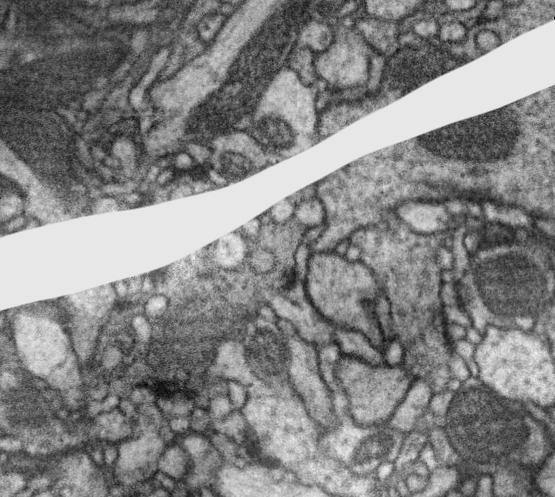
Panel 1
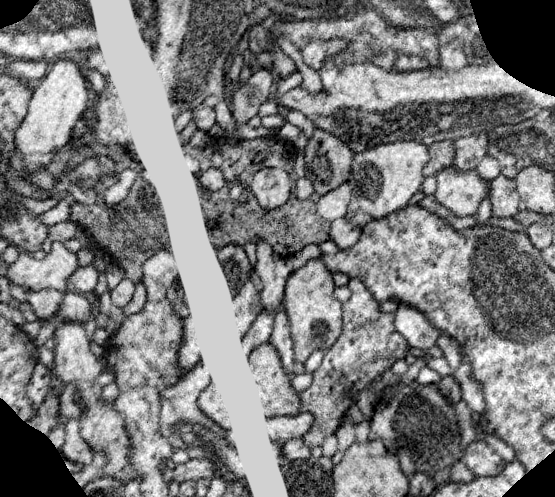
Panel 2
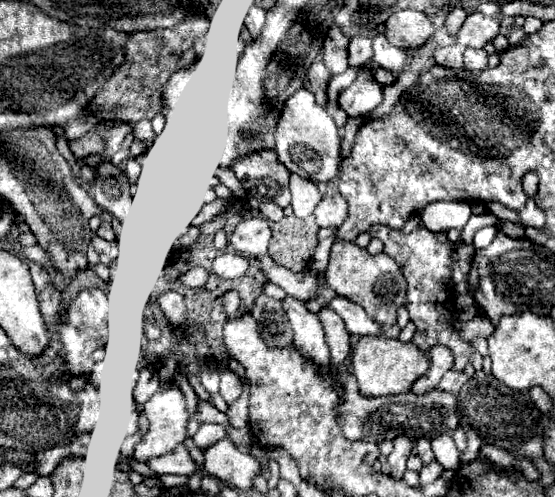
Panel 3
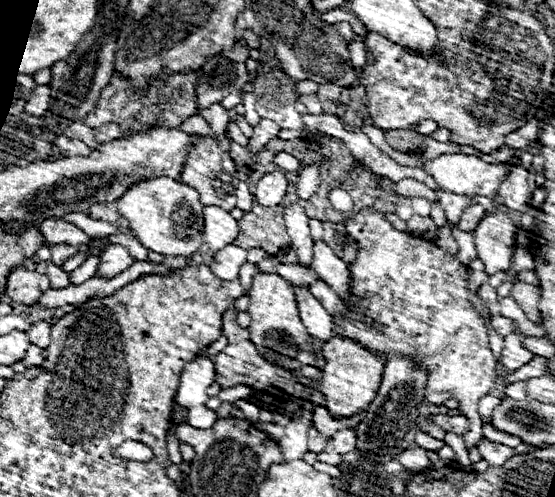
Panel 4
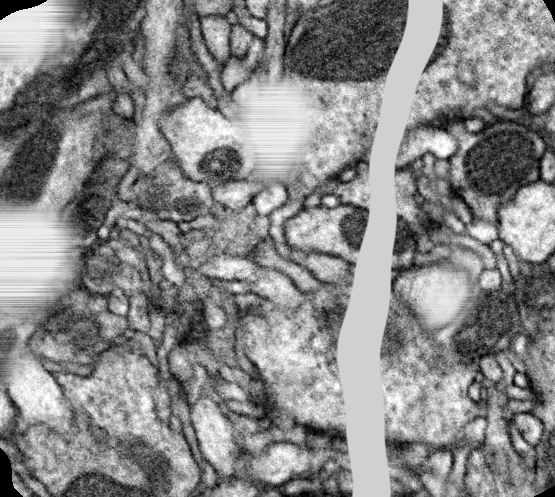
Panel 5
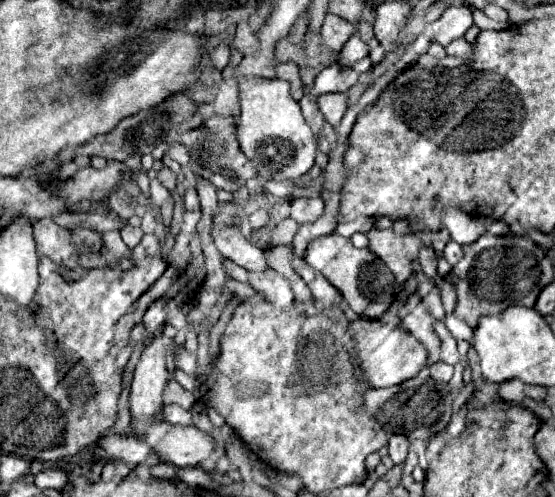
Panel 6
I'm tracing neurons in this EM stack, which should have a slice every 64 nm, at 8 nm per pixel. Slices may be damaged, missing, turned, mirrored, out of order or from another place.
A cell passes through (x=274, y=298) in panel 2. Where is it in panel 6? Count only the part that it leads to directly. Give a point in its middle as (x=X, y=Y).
(x=231, y=243)

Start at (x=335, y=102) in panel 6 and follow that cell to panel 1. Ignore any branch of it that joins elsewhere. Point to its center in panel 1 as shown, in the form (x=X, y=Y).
(x=346, y=63)

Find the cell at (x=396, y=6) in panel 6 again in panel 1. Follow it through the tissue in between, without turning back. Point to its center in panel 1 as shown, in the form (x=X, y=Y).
(x=387, y=2)

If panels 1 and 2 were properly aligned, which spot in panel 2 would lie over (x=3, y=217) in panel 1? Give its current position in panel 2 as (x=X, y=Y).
(x=87, y=61)

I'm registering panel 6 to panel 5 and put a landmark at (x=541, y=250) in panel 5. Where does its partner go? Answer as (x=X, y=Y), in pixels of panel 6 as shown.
(x=501, y=372)

